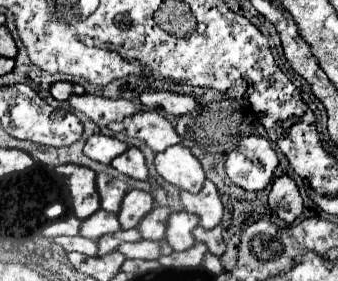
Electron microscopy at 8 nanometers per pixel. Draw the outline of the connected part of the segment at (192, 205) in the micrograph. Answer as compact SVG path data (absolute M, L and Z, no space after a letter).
M205 182L203 190L197 194L181 192L181 202L187 212L199 214L203 228L215 228L223 218L223 204L221 196L217 192L217 186L213 182Z

